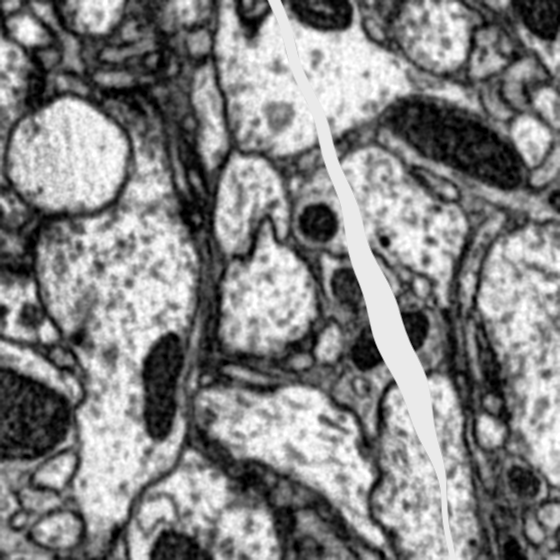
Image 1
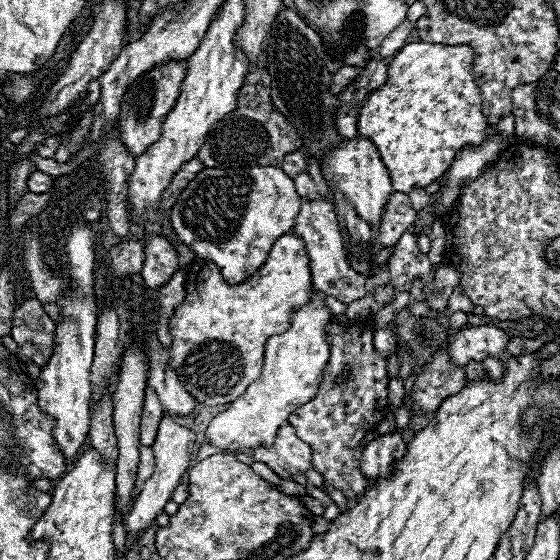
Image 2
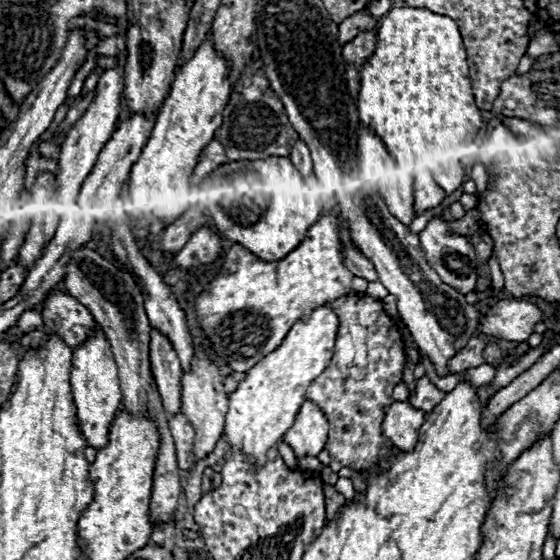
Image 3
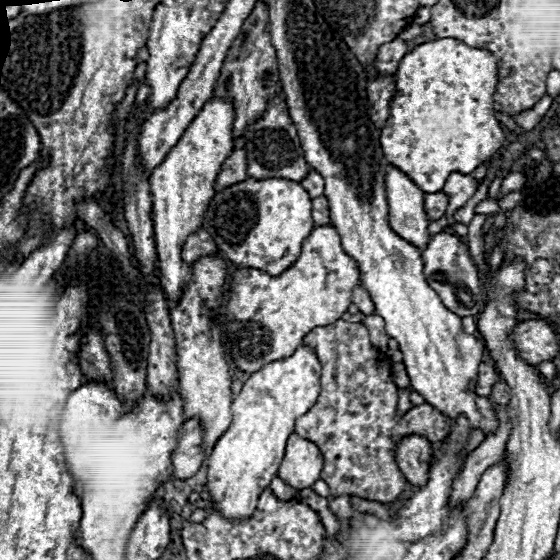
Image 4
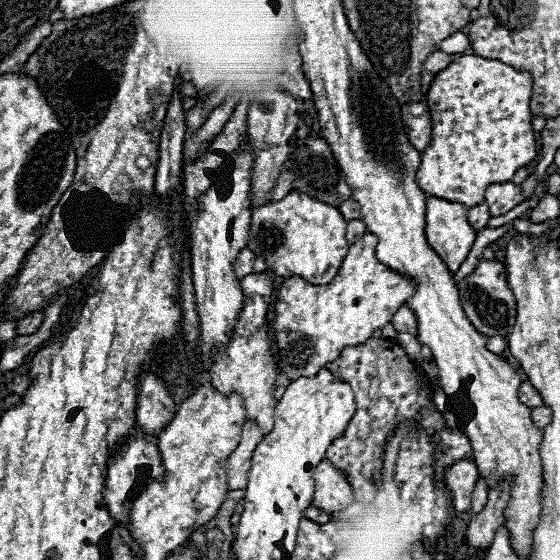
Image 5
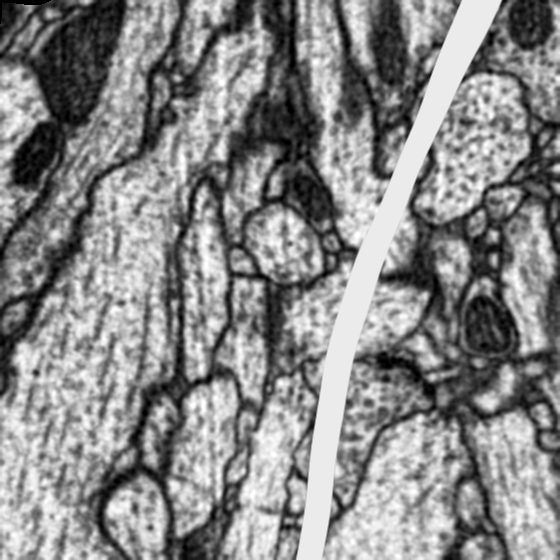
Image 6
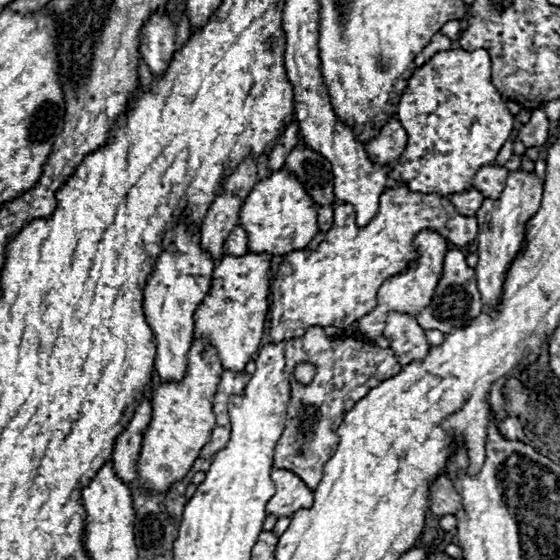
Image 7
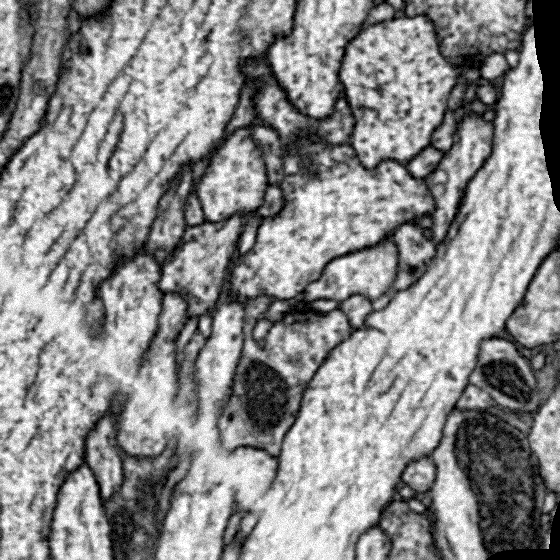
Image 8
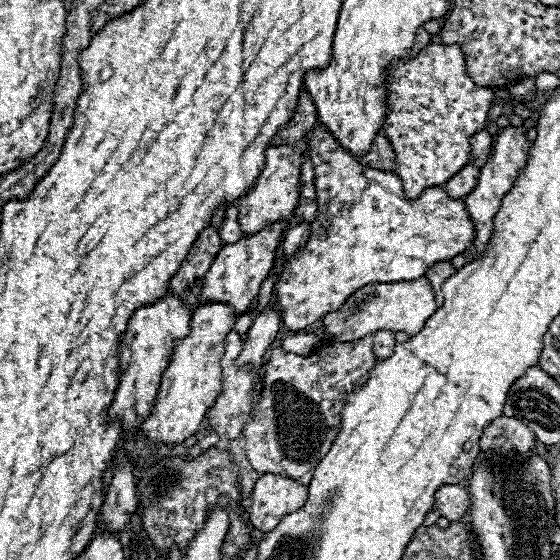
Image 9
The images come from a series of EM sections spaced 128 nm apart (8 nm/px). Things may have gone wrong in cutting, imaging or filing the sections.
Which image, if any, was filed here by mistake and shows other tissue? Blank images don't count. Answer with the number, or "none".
1

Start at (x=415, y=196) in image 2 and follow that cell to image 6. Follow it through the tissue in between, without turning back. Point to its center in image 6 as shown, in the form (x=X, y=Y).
(x=502, y=201)

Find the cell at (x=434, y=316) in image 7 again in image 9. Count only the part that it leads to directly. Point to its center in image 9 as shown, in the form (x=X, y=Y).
(x=438, y=273)

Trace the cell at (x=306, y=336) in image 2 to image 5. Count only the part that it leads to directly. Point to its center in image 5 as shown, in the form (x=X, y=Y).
(x=314, y=410)

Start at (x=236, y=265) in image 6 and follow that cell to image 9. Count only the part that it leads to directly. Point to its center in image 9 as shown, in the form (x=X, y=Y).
(x=231, y=233)

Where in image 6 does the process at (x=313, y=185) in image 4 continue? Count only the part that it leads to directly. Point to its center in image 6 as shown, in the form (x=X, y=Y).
(x=331, y=244)

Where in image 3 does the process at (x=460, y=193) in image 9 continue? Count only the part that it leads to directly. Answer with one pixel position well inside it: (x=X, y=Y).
(x=428, y=196)

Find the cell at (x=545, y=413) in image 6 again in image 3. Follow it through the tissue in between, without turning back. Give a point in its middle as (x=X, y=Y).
(x=473, y=355)

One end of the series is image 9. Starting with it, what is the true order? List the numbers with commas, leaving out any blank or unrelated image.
9, 8, 7, 6, 5, 4, 3, 2

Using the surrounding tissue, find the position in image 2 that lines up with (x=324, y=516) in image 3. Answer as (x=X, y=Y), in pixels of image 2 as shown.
(x=307, y=550)

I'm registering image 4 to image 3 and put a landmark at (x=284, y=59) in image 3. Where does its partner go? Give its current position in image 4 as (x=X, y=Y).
(x=304, y=85)

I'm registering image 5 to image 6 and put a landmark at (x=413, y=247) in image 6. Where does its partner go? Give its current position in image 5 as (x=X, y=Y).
(x=414, y=222)

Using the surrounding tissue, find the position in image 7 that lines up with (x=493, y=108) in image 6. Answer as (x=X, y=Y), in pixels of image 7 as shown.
(x=468, y=88)

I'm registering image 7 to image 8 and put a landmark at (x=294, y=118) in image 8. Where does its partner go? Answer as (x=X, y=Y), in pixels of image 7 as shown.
(x=345, y=148)

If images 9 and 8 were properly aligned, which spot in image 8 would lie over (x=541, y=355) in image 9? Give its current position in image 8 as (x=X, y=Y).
(x=509, y=327)

